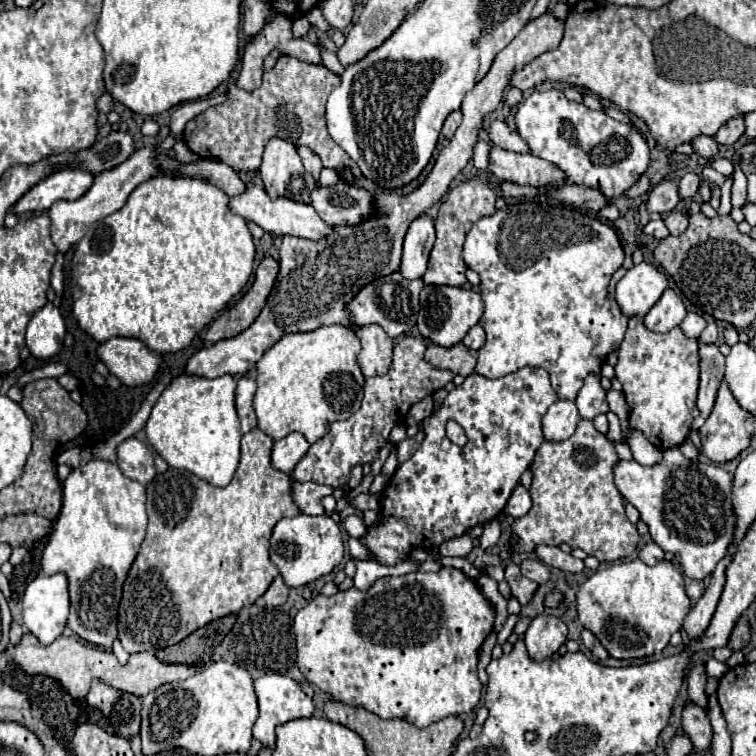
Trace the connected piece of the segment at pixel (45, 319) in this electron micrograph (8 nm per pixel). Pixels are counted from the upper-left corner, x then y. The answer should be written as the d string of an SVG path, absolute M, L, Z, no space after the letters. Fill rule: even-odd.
M48 302L30 318L26 330L26 346L32 356L46 360L58 354L58 350L62 348L64 334L64 318L58 312L58 308L52 302Z

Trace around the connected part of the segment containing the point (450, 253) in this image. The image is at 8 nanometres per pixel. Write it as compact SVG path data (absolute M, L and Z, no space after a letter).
M478 176L474 180L462 182L458 184L448 198L442 202L438 218L434 220L434 228L436 228L436 242L434 248L430 252L430 260L428 260L428 270L422 276L422 280L426 284L446 284L446 286L462 286L466 282L466 262L462 258L462 246L464 246L464 238L468 234L468 230L472 228L474 222L478 222L484 216L490 216L496 212L496 194L492 190L492 184L484 178Z

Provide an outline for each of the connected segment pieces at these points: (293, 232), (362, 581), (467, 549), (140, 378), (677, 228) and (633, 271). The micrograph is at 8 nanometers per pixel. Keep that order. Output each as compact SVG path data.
M248 186L244 194L230 198L230 208L232 208L232 212L244 216L246 220L256 222L260 228L264 228L266 232L272 232L276 236L290 234L290 236L300 236L300 238L308 238L308 240L322 240L334 232L334 228L330 224L326 224L310 204L300 204L290 198L278 198L272 202L270 196L266 194L266 190L258 188L258 186Z
M352 558L352 560L356 562L356 574L354 574L356 590L368 590L378 578L384 578L384 576L404 576L410 570L424 570L424 572L442 570L440 562L424 562L424 564L406 562L406 564L396 564L394 568L386 568L382 564L374 564L374 560L358 560L358 558Z
M460 536L460 538L448 540L448 542L442 544L442 548L438 548L438 550L440 550L442 556L460 556L460 558L464 558L464 556L468 556L468 554L472 552L472 548L474 548L472 538L470 538L470 536Z
M110 338L100 344L98 356L124 386L152 382L162 364L162 356L136 338Z
M674 210L674 212L670 212L670 214L664 216L664 224L666 224L666 228L670 230L672 236L680 236L688 228L688 218L684 216L684 212L676 212Z
M642 262L630 268L616 284L614 300L620 312L628 318L644 316L662 296L668 282L662 272L654 266Z

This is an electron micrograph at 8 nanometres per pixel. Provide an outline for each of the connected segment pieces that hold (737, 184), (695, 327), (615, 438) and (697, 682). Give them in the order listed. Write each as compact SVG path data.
M734 170L732 174L732 206L740 208L746 202L746 174L742 170Z
M690 312L682 324L680 324L680 330L688 336L688 338L698 338L702 334L702 330L706 328L706 320L694 312Z
M609 411L606 415L609 422L609 428L606 434L607 438L612 442L624 443L619 418L612 411Z
M698 662L692 666L688 672L688 696L692 702L698 706L706 708L708 706L708 696L706 696L706 674L704 674L704 662Z

